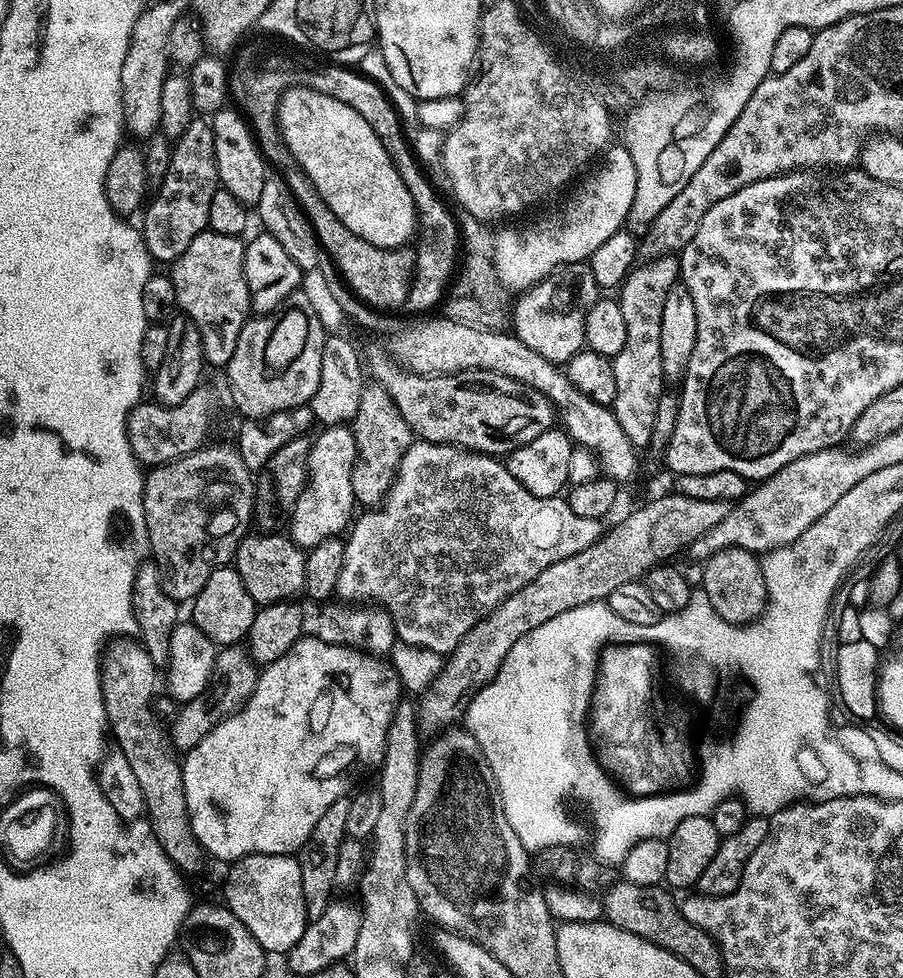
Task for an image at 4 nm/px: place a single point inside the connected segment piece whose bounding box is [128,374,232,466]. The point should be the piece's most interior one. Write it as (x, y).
(159, 433)

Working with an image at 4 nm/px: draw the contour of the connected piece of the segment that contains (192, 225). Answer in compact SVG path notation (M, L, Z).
M193 118L190 126L186 126L186 130L175 137L168 169L157 187L160 189L156 197L154 192L142 212L143 240L153 261L177 260L182 250L186 250L186 246L190 246L190 242L194 242L194 238L198 238L198 234L208 228L210 202L214 199L219 182L212 125L207 119Z

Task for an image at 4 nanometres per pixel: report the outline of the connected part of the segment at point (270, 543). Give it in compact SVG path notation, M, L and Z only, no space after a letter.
M256 532L244 537L236 548L234 567L242 578L250 598L257 606L276 604L279 600L292 600L304 592L306 578L305 549L297 546L291 535L279 536L276 532Z

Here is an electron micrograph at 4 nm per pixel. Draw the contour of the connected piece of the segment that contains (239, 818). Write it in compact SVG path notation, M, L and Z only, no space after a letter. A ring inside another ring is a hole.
M314 634L301 636L298 642L294 642L294 646L290 646L290 650L286 650L286 654L282 654L282 658L278 658L278 662L263 665L258 682L254 686L254 694L244 703L243 708L234 715L226 717L218 726L214 726L214 730L210 730L210 734L206 734L206 738L202 738L202 742L198 742L198 746L187 749L182 760L190 826L194 830L194 838L198 838L205 853L212 855L213 852L218 859L231 862L243 858L240 848L253 848L256 852L259 848L284 848L288 851L288 840L300 840L305 844L308 839L304 836L304 828L292 822L292 818L296 818L296 816L288 816L288 808L280 808L280 778L310 778L310 810L316 814L316 816L312 816L312 825L315 826L318 818L322 818L322 814L326 814L326 806L330 806L330 802L345 799L357 787L355 784L359 782L363 772L368 772L371 768L373 771L384 761L386 730L390 724L392 711L396 708L401 696L400 680L390 671L387 663L370 657L367 653L358 653L355 649L327 644Z

